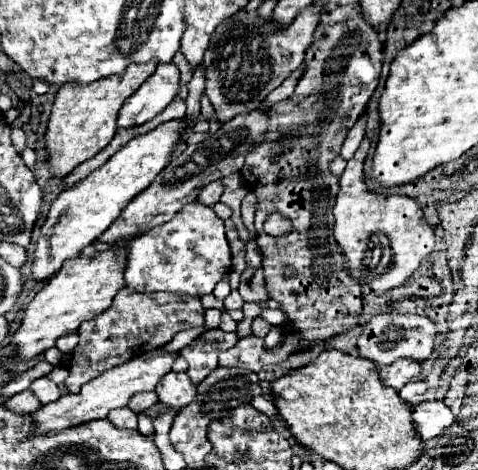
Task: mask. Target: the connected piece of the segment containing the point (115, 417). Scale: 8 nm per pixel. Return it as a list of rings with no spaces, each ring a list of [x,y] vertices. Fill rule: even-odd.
[[[121,407],[121,409],[113,409],[107,419],[119,427],[119,429],[137,429],[137,415],[129,409],[129,407]]]

